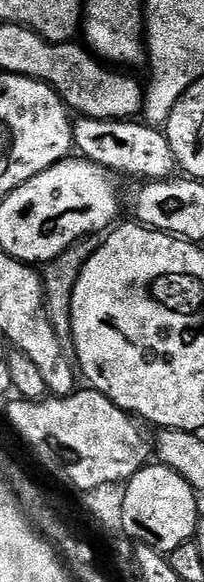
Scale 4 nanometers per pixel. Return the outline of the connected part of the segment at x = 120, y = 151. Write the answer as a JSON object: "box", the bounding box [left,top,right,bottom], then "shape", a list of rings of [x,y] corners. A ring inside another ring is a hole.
{"box":[72,117,175,181],"shape":[[[85,117],[75,118],[72,124],[77,154],[90,163],[105,167],[107,171],[117,173],[119,176],[135,175],[138,181],[168,179],[175,174],[174,154],[166,140],[165,130],[150,127],[144,121],[115,121]]]}

